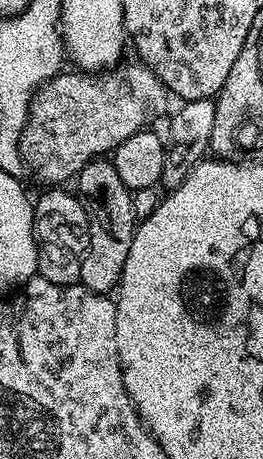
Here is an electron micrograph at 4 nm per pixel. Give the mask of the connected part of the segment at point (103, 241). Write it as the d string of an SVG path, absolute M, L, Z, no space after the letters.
M97 159L82 167L75 185L75 192L88 216L88 252L82 259L79 284L95 293L108 295L120 284L132 236L136 234L138 216L132 206L134 193L118 179L118 171L108 159Z

